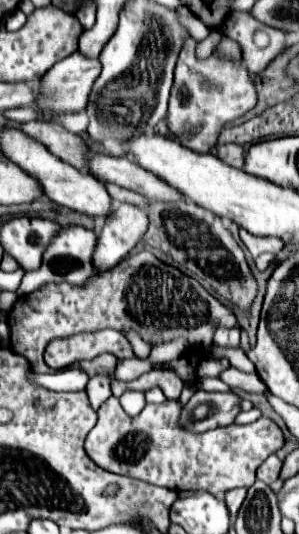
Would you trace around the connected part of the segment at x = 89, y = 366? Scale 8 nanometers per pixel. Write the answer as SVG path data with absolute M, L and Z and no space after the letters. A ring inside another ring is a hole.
M100 355L96 359L90 359L86 363L80 363L78 367L84 369L84 373L88 377L94 377L94 375L108 375L108 377L112 377L112 367L114 365L116 365L116 361L114 361L112 355Z

